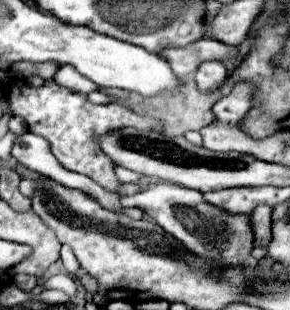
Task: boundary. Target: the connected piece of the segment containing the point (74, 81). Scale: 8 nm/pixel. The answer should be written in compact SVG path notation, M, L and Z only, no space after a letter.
M64 66L56 72L56 76L54 76L58 82L61 80L61 85L67 88L72 88L72 90L76 90L76 92L82 92L82 94L88 94L88 92L92 92L92 90L96 90L98 86L96 84L92 84L90 80L86 80L86 78L82 78L76 70L72 70L72 66Z

